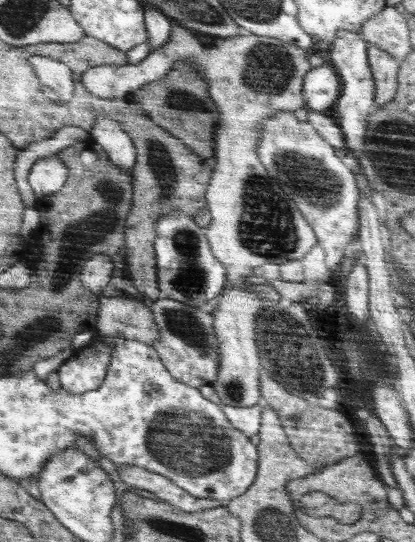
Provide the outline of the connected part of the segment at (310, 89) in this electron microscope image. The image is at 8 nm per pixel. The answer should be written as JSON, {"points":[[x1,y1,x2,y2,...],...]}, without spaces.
{"points":[[326,62,321,67,309,71,303,85,305,109,325,113,339,97,339,81,331,65]]}

